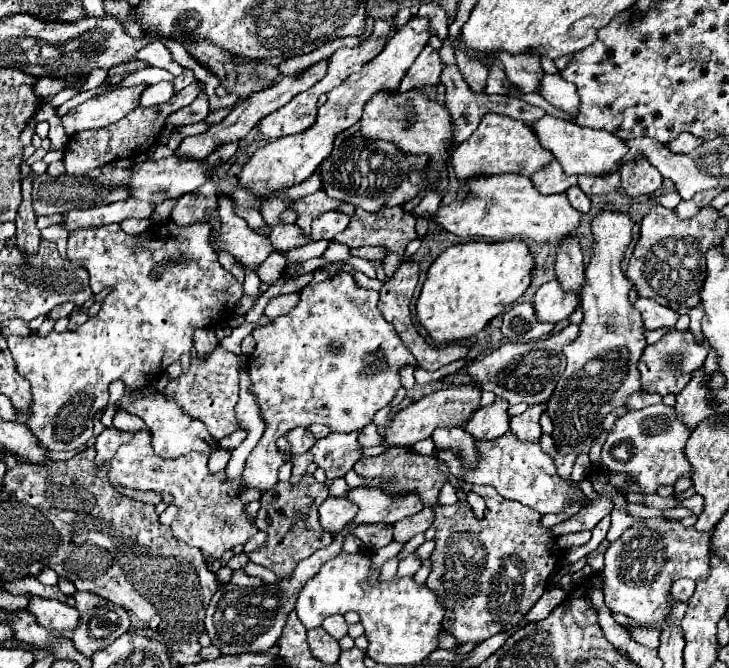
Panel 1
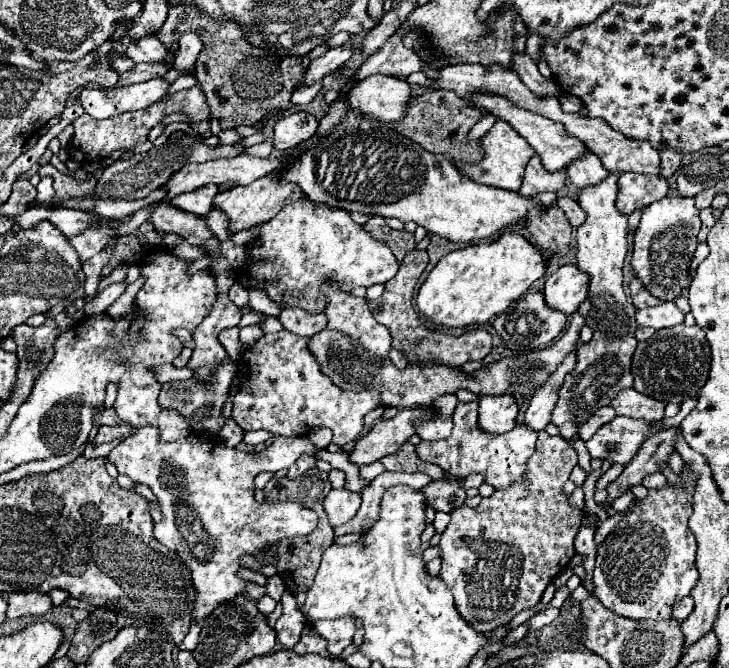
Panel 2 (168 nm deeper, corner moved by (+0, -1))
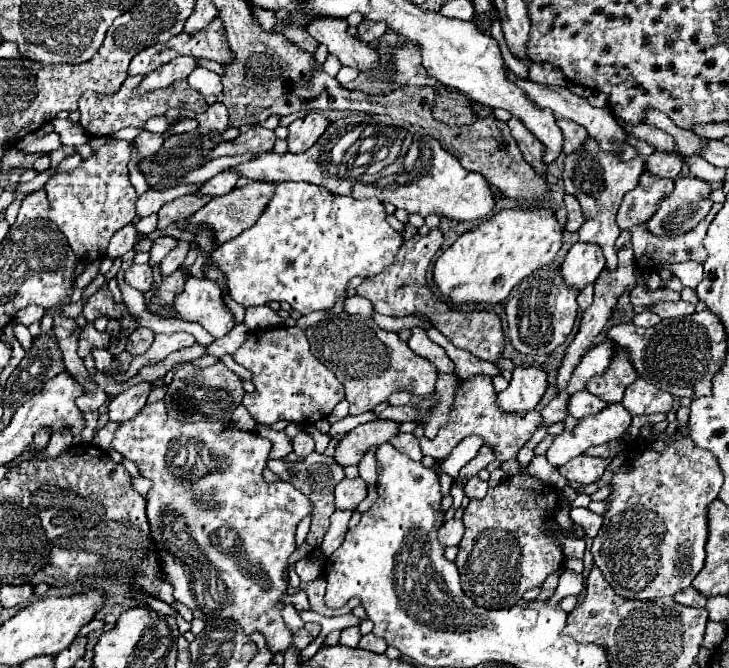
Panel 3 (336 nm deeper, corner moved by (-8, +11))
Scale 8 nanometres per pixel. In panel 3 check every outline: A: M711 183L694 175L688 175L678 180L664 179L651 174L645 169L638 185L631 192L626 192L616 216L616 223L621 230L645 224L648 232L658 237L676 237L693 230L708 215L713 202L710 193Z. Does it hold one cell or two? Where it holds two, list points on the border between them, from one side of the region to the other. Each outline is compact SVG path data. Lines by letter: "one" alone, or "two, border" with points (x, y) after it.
A: two, border (675, 181), (669, 194), (657, 204), (657, 207), (645, 223)

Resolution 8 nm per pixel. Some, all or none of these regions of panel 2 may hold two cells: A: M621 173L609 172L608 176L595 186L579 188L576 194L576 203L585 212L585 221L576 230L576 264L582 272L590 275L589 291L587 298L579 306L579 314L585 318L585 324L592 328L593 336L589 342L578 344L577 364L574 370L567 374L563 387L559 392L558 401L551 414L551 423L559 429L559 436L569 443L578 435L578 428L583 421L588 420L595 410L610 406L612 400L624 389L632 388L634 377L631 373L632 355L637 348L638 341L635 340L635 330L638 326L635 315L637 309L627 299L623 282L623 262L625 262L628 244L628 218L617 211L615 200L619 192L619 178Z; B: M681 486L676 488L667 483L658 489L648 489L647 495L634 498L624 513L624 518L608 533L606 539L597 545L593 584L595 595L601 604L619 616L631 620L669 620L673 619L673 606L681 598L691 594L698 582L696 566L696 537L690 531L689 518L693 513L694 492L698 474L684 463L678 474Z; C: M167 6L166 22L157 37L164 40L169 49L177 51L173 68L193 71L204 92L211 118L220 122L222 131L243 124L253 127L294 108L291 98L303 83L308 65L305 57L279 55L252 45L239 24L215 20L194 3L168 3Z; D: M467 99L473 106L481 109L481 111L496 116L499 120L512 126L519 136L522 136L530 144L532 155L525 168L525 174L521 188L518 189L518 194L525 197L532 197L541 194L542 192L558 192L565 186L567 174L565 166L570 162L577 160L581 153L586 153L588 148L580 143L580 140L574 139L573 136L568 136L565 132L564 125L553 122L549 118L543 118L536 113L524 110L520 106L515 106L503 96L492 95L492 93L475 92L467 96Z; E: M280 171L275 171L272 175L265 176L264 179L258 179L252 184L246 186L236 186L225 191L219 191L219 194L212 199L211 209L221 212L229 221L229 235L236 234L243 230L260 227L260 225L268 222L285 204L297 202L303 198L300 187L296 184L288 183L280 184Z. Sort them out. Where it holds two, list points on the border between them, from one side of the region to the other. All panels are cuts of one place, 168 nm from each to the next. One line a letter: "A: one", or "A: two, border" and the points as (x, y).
A: one
B: one
C: two, border (176, 49), (176, 40), (185, 31), (193, 31), (200, 38), (202, 47), (193, 70)
D: two, border (532, 152), (535, 153), (543, 166), (549, 171), (564, 169)
E: one

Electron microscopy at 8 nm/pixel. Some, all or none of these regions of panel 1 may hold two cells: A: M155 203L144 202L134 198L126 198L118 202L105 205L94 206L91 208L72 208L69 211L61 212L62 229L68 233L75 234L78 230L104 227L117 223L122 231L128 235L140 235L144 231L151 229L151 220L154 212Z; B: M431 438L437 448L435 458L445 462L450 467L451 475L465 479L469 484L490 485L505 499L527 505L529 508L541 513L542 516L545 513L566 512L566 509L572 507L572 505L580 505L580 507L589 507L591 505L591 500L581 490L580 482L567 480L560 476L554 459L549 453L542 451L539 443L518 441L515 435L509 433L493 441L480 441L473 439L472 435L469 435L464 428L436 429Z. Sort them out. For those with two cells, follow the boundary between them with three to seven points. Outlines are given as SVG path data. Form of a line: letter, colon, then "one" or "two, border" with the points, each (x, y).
A: two, border (150, 220), (131, 216), (124, 218), (118, 223)
B: two, border (475, 440), (480, 459), (469, 470), (459, 462), (452, 450), (437, 450)

